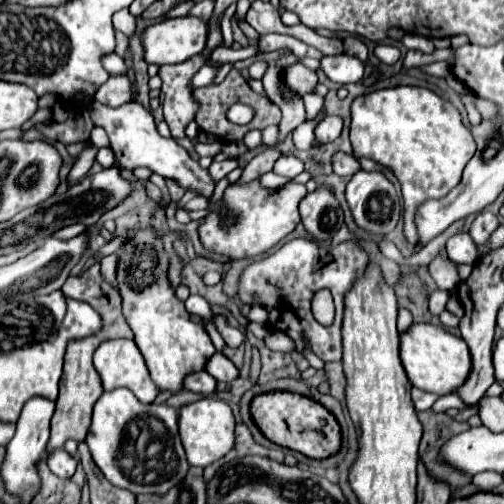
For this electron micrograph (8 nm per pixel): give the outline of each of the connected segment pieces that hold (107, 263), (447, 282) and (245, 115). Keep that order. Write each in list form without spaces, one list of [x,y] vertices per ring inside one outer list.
[[[116,253],[105,257],[101,261],[101,273],[107,282],[111,282],[113,286],[118,289],[116,280],[116,267],[117,267],[118,256]]]
[[[441,254],[433,258],[433,262],[428,265],[428,271],[439,290],[451,290],[461,282],[456,264]]]
[[[241,102],[233,104],[233,106],[227,110],[227,118],[229,118],[233,124],[239,124],[239,126],[243,126],[243,124],[251,122],[251,118],[253,118],[253,116],[255,116],[255,112],[251,110],[251,106],[241,104]]]

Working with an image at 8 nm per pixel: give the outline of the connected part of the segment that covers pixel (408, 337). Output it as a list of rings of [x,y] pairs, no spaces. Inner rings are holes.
[[[429,322],[411,324],[407,332],[401,332],[399,344],[401,344],[399,346],[401,364],[407,372],[409,382],[415,388],[433,392],[437,396],[445,396],[445,394],[451,394],[457,386],[461,386],[469,376],[471,356],[469,356],[467,344],[443,326],[435,326]]]

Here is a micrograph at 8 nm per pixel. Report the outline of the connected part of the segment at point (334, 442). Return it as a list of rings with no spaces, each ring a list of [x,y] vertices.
[[[265,392],[251,400],[251,418],[265,438],[271,442],[301,452],[309,458],[327,458],[339,450],[341,432],[335,416],[315,400],[293,392]]]

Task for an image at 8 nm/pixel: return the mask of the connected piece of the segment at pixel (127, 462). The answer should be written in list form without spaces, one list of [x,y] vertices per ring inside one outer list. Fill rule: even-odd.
[[[127,388],[101,394],[95,402],[93,422],[85,442],[105,478],[113,486],[131,490],[133,494],[165,494],[189,470],[177,430],[177,410],[169,404],[141,404]],[[127,432],[137,436],[129,438]]]

